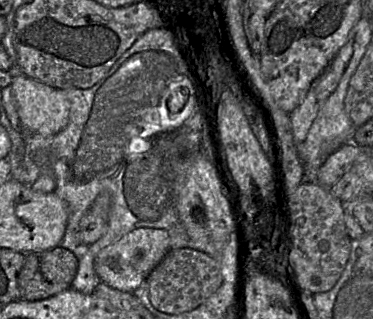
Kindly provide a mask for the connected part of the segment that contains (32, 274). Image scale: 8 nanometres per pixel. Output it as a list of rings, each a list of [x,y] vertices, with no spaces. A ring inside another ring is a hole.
[[[60,245],[50,250],[25,254],[24,265],[18,275],[20,299],[38,301],[71,287],[77,273],[79,258]]]

